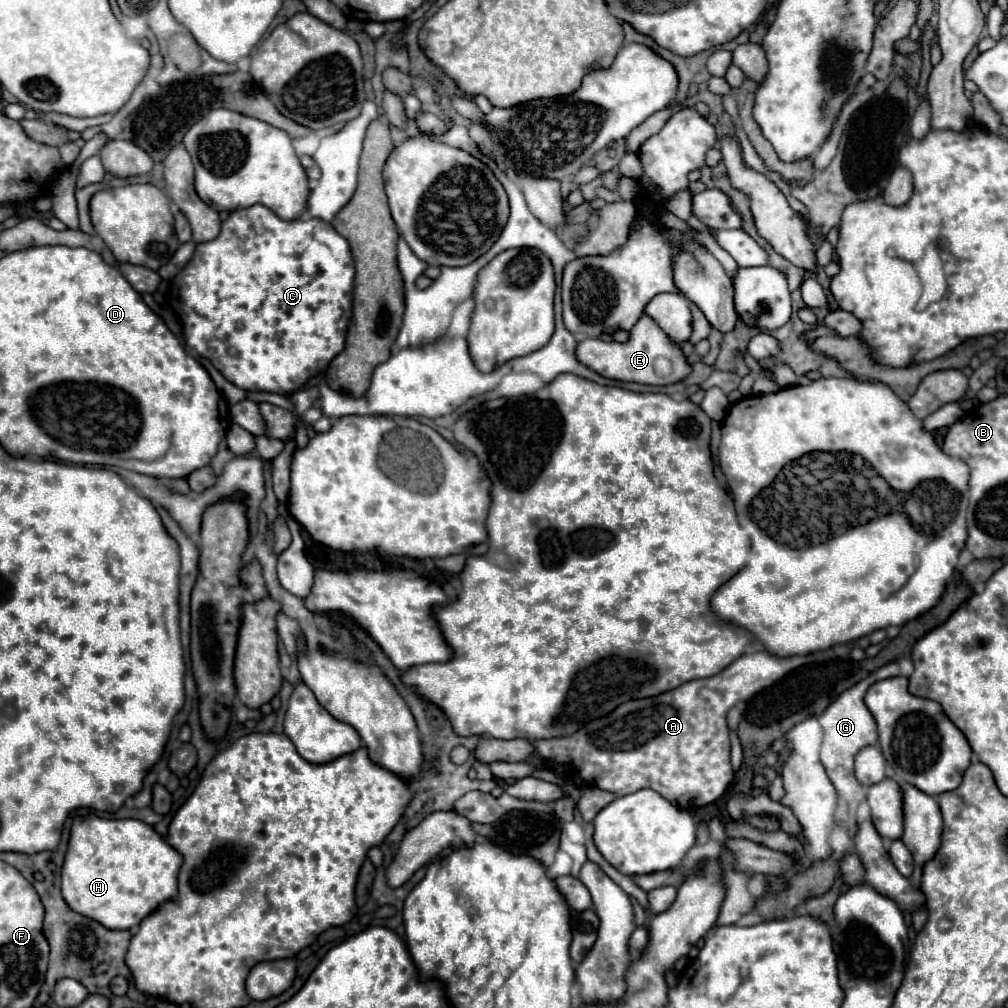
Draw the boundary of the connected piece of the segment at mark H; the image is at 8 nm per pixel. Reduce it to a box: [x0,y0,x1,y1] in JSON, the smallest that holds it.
[62,815,182,929]

